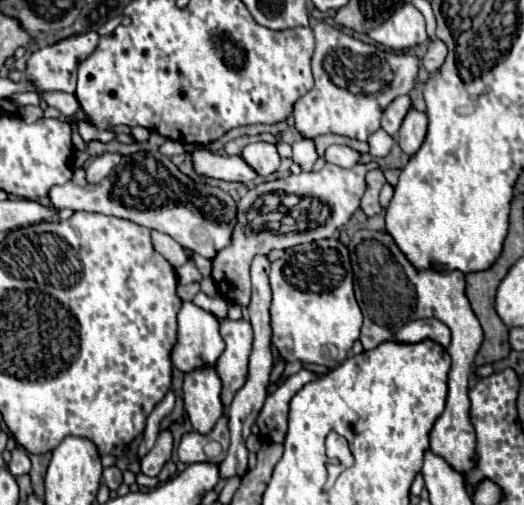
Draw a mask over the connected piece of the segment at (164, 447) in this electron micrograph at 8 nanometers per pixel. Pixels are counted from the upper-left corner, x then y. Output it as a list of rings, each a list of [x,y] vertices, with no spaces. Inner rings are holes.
[[[169,431],[159,433],[155,447],[141,459],[141,473],[147,477],[157,477],[165,463],[171,459],[171,447],[173,447],[171,433]]]

